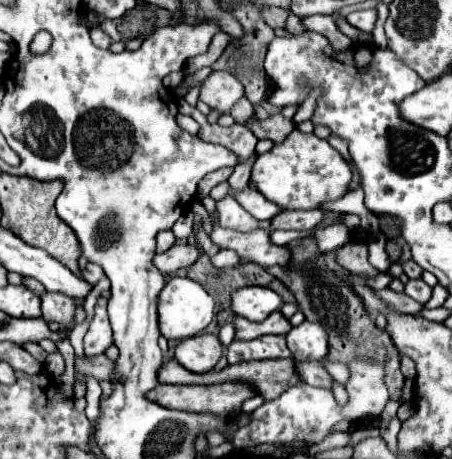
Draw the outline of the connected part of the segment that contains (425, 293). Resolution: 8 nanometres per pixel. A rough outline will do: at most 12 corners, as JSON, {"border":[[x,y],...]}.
{"border":[[410,279],[404,293],[418,303],[426,303],[432,295],[422,279]]}

